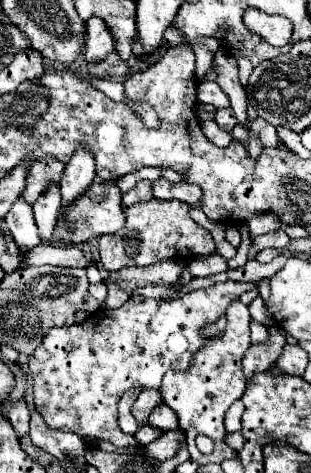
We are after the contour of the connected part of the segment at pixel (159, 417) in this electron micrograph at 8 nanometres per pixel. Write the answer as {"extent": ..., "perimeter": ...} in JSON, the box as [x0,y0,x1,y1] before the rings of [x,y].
{"extent":[148,404,179,429],"perimeter":[[[161,404],[161,406],[157,406],[157,408],[153,410],[148,418],[148,422],[150,425],[155,425],[156,423],[170,423],[172,429],[179,428],[177,416],[173,410],[171,410],[169,406],[165,406],[165,404]]]}

